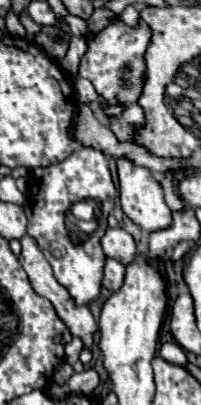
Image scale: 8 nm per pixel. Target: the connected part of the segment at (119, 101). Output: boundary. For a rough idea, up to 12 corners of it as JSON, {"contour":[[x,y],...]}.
{"contour":[[114,19],[78,75],[120,115],[100,115],[118,141],[146,125],[138,105],[152,29]]}

